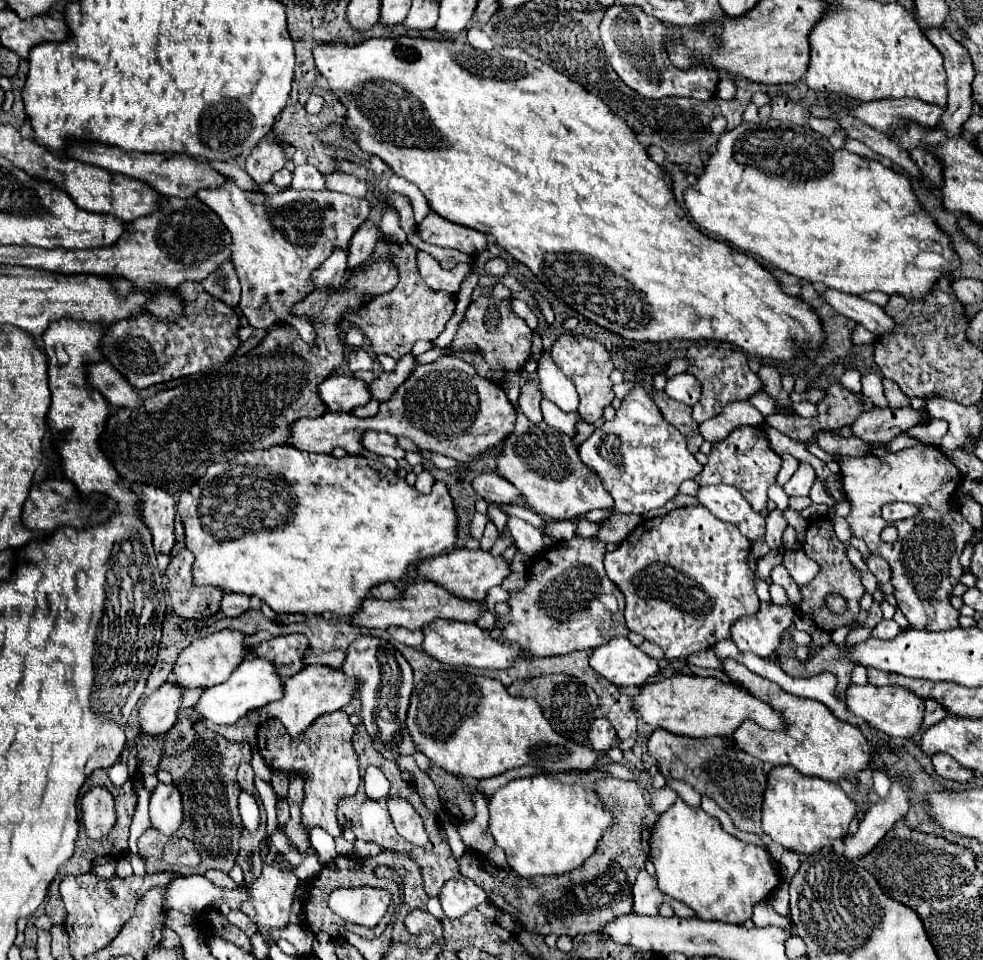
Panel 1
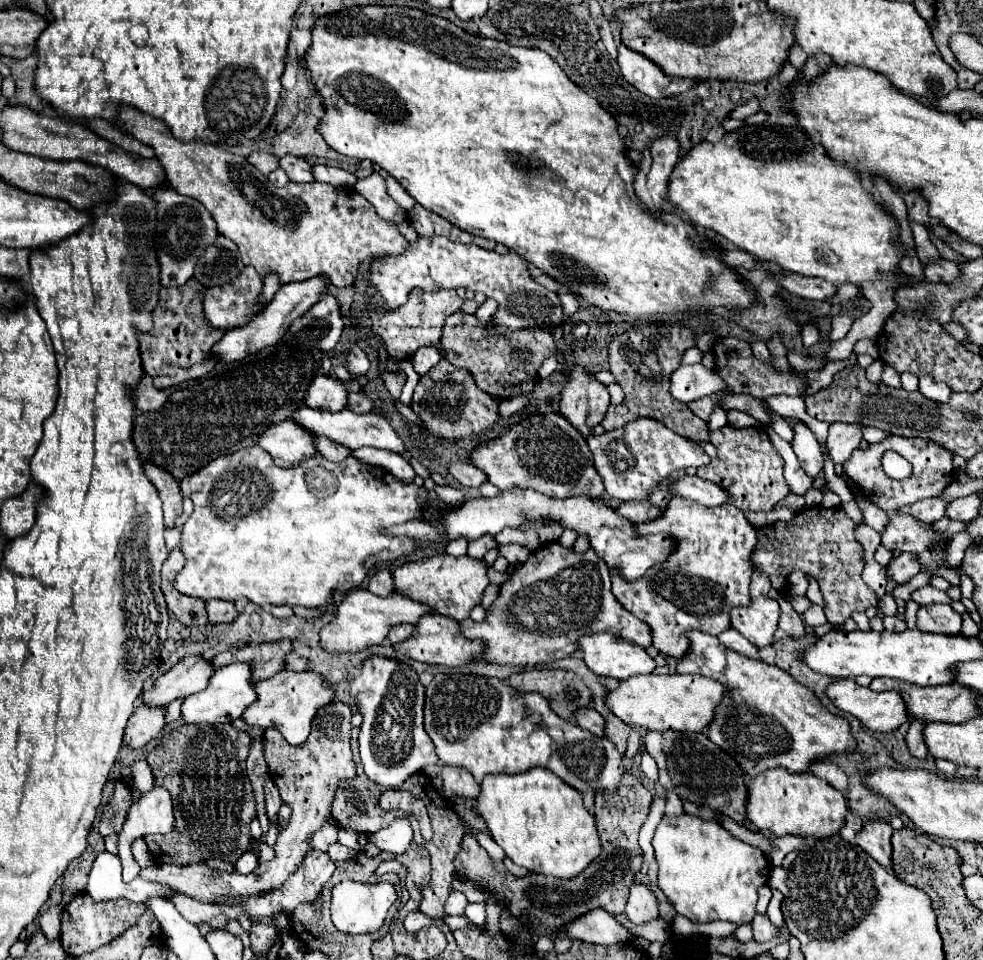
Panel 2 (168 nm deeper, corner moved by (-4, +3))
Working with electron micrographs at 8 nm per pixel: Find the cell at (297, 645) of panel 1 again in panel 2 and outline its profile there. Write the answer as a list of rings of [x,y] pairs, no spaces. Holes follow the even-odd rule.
[[[274,641],[262,645],[246,645],[242,649],[226,649],[224,653],[214,655],[210,661],[212,667],[224,667],[228,663],[248,663],[252,669],[252,681],[270,679],[284,669],[284,657],[292,651],[288,641]]]

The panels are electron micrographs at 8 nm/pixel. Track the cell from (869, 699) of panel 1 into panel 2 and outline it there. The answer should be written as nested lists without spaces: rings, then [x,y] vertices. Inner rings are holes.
[[[836,679],[826,687],[824,693],[840,711],[854,715],[870,731],[896,731],[902,723],[908,721],[904,701],[900,701],[898,693],[892,693],[892,691],[874,693],[870,687],[858,685],[854,679]]]

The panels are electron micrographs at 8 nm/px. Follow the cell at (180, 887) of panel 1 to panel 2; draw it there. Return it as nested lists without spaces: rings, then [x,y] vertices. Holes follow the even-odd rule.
[[[102,851],[96,859],[94,859],[94,865],[92,865],[92,871],[90,871],[90,877],[88,877],[88,885],[86,885],[86,895],[92,897],[92,901],[110,901],[110,899],[128,899],[128,901],[136,901],[136,903],[142,903],[144,897],[168,897],[172,891],[160,883],[148,883],[144,879],[134,879],[132,883],[124,883],[122,877],[120,877],[120,857],[108,853],[108,851]]]

